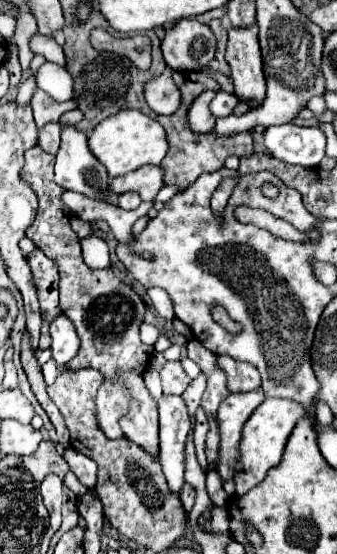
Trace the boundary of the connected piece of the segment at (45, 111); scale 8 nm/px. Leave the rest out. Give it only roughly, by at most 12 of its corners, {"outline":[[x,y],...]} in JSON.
{"outline":[[40,87],[34,89],[32,109],[36,125],[60,119],[78,109],[76,100],[54,101]]}

